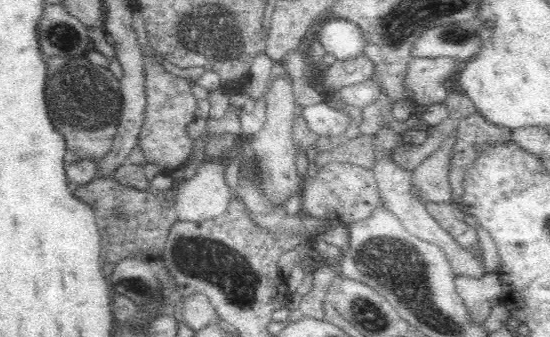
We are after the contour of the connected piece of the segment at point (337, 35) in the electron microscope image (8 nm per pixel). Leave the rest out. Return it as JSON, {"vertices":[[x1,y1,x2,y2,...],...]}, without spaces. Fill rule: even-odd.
{"vertices":[[326,17,316,27,318,39,324,47,324,51,338,59,354,59,360,55,366,55,366,37,364,31,354,23,346,19,334,19]]}

